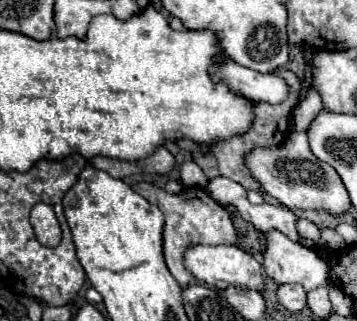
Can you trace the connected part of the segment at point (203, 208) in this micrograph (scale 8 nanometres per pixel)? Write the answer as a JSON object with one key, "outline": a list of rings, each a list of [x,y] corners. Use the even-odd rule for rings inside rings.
{"outline":[[[141,181],[133,185],[133,191],[143,195],[147,201],[155,203],[161,213],[165,215],[165,227],[163,227],[163,255],[165,263],[171,271],[171,275],[177,279],[181,287],[187,287],[191,283],[191,275],[183,267],[183,251],[191,243],[207,243],[207,245],[233,245],[237,235],[233,229],[233,223],[229,219],[229,213],[225,207],[221,207],[203,187],[187,187],[181,193],[167,193],[165,189],[159,189],[153,183]]]}

